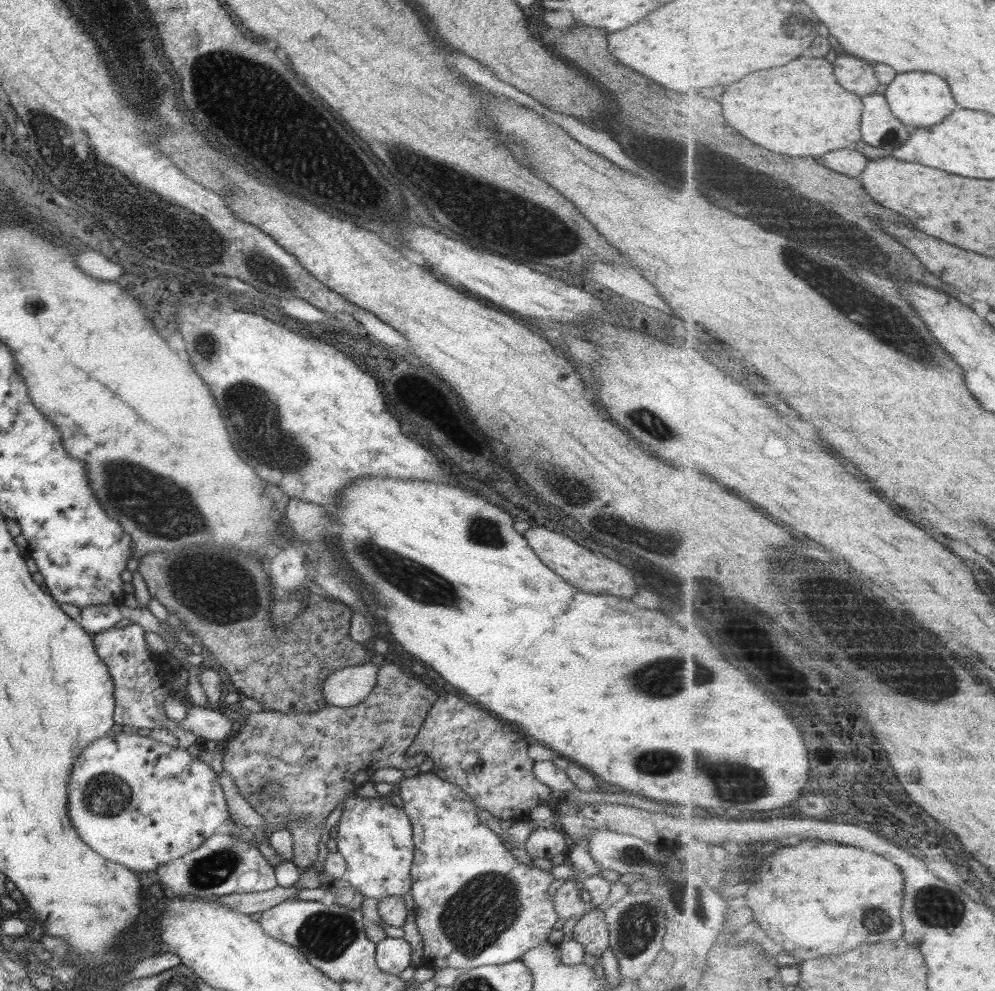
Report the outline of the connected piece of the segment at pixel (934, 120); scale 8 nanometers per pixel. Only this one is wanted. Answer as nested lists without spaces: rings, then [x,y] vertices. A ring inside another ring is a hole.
[[[913,71],[898,73],[895,80],[888,85],[885,96],[890,103],[891,110],[901,122],[906,123],[910,129],[924,128],[941,124],[953,110],[961,106],[953,98],[952,88],[949,88],[946,79],[938,74]]]

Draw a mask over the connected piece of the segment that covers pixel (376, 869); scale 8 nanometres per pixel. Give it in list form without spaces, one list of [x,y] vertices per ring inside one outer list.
[[[354,794],[344,800],[336,836],[337,852],[345,861],[344,878],[359,894],[379,901],[410,891],[412,827],[404,811],[391,804],[390,794],[375,798]]]

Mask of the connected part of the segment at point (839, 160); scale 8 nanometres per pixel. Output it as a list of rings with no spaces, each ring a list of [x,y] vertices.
[[[855,147],[841,150],[832,150],[819,158],[821,164],[831,170],[857,179],[867,168],[870,159]]]

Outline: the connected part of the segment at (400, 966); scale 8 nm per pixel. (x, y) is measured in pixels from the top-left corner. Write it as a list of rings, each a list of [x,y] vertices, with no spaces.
[[[385,937],[375,945],[374,961],[381,972],[397,975],[410,966],[411,950],[409,944],[402,939]]]

